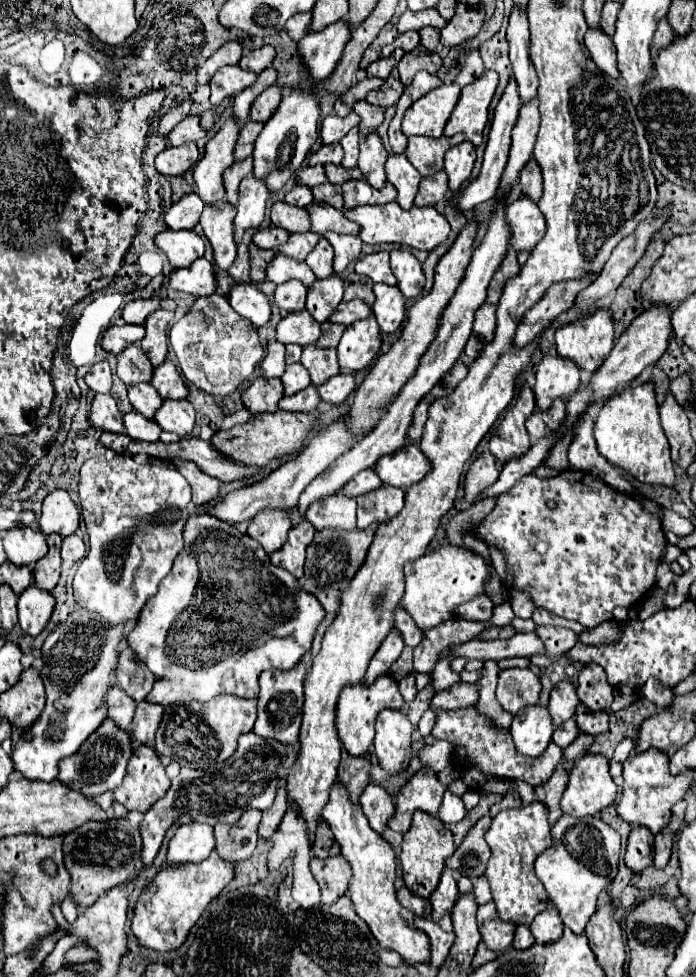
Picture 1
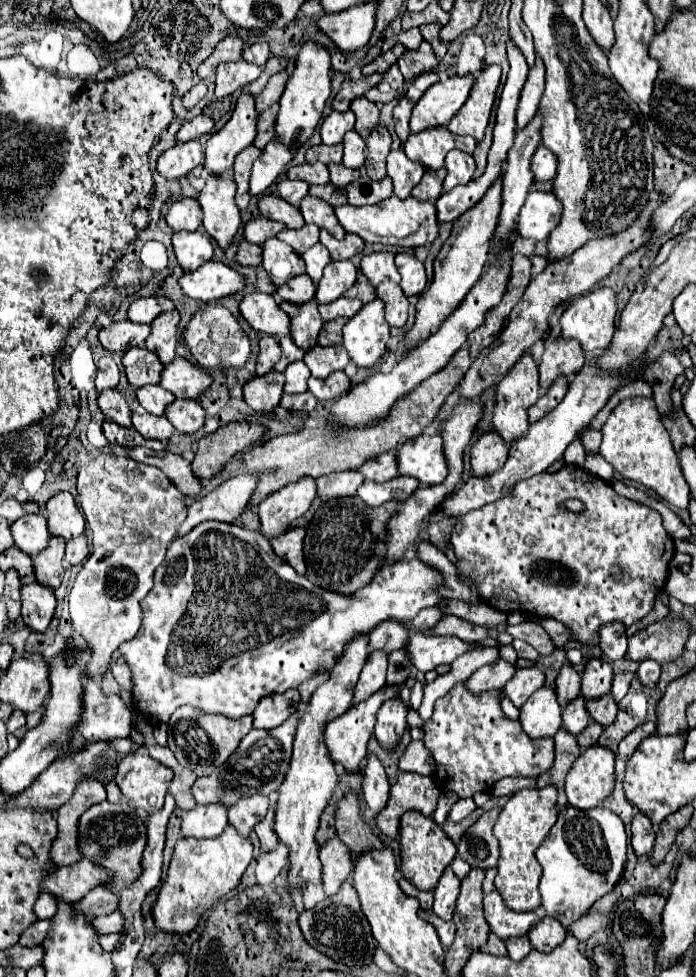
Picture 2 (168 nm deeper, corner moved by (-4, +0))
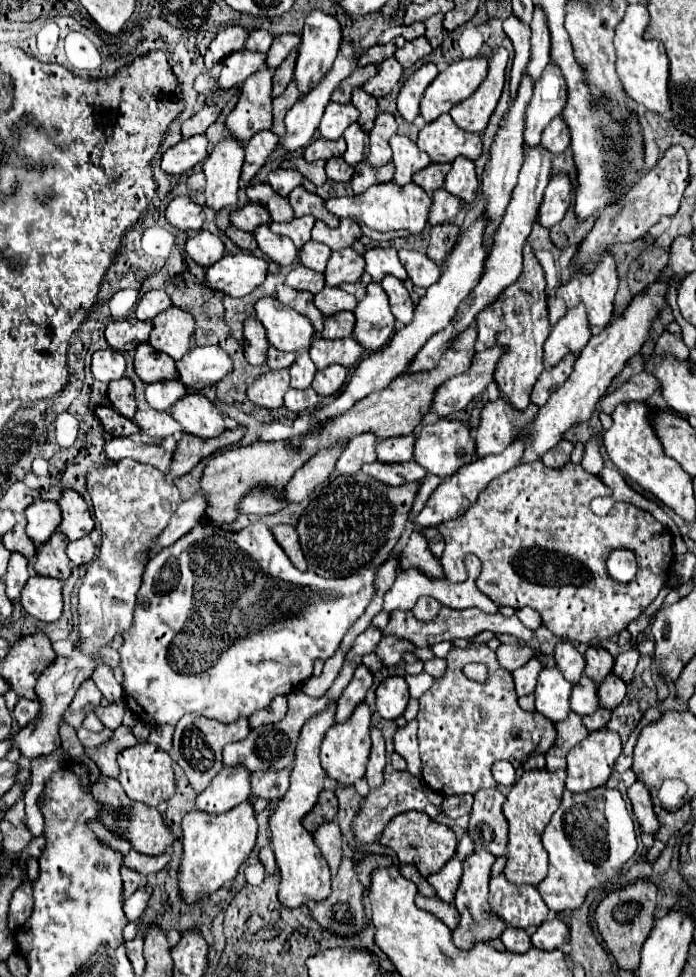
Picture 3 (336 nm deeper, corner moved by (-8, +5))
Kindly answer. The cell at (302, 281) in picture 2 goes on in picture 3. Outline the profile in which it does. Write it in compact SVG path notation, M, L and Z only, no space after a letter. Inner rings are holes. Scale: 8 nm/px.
M298 265L286 275L286 285L298 291L308 291L308 293L320 293L324 289L324 275L316 273L304 265Z

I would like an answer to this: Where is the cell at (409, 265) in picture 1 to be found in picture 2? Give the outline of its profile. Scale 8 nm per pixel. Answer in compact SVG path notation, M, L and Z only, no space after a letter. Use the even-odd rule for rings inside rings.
M400 252L400 254L396 254L396 268L402 276L400 286L406 296L416 296L426 290L428 278L426 278L424 264L420 260L416 260L414 256L410 256L406 252Z

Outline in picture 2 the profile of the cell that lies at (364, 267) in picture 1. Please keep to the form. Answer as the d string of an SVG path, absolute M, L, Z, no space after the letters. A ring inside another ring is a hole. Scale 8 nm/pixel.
M372 252L366 254L360 262L360 272L370 280L370 284L376 288L384 280L400 282L400 274L394 266L394 254L392 252Z

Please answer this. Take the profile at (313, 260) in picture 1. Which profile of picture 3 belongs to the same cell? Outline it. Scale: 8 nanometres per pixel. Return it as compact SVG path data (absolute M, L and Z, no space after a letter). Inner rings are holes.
M308 241L308 243L304 245L304 249L300 251L300 261L302 261L302 265L308 267L308 269L318 271L318 273L324 273L330 255L332 255L332 251L330 251L324 243Z

